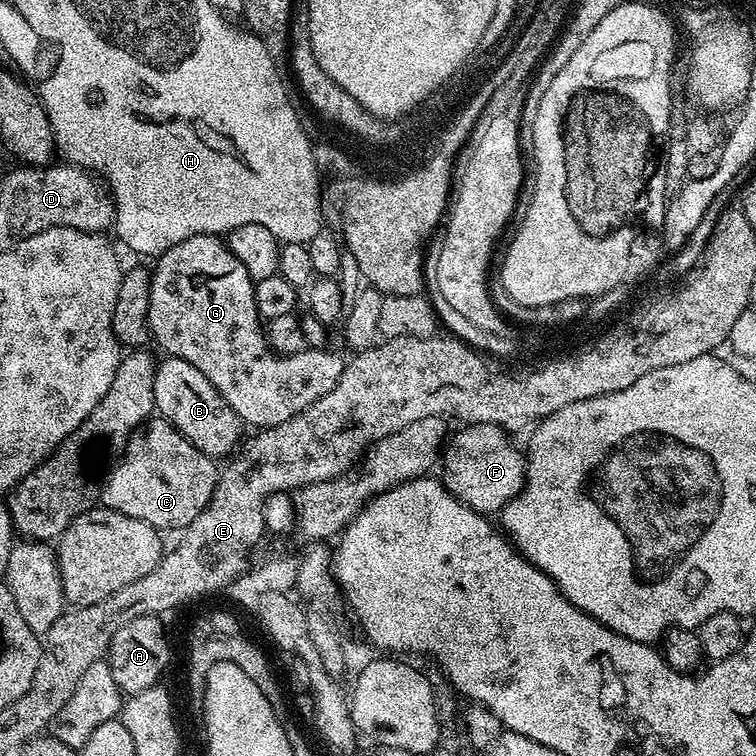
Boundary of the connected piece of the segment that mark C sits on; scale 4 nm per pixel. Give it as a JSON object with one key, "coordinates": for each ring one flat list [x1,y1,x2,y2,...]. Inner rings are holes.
{"coordinates":[[149,418,132,431,122,455,107,473,102,488,102,504,118,514,138,518,152,528,187,528,210,502,216,489,218,464,213,457,202,454,163,418]]}

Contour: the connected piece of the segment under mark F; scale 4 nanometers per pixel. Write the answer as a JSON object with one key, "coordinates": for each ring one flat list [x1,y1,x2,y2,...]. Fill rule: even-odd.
{"coordinates":[[470,424,461,429,447,441,442,452,444,488,475,512,499,513,524,489,525,453,512,445,509,433,493,424]]}

